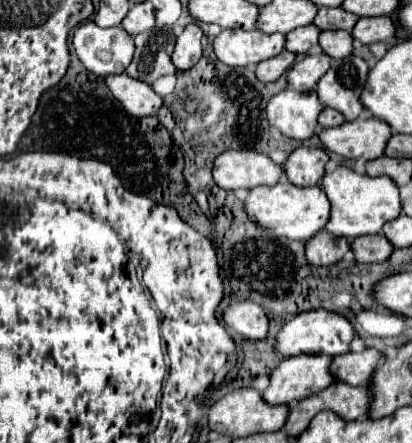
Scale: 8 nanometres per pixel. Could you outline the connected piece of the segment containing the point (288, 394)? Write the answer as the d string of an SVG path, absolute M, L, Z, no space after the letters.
M293 355L283 359L271 373L271 383L263 391L269 405L281 405L305 399L323 387L335 383L329 355Z

